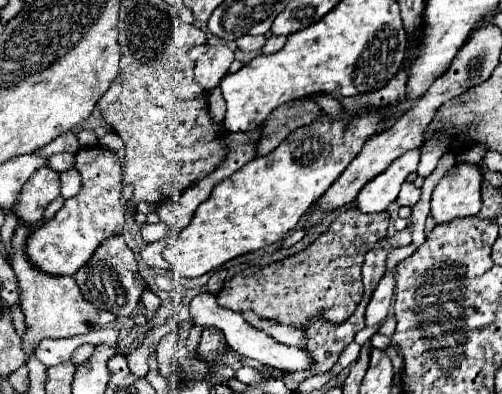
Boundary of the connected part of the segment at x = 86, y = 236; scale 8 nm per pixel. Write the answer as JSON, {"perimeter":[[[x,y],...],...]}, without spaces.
{"perimeter":[[[102,146],[80,148],[76,152],[74,168],[80,172],[80,178],[82,178],[80,192],[74,198],[68,198],[52,220],[46,220],[38,228],[34,228],[30,238],[26,240],[26,258],[34,262],[34,268],[44,274],[74,276],[76,270],[90,260],[90,256],[102,244],[102,240],[106,240],[112,234],[122,234],[122,228],[124,228],[124,206],[122,206],[122,194],[120,194],[122,192],[122,166],[120,166],[116,152],[102,148]]]}

